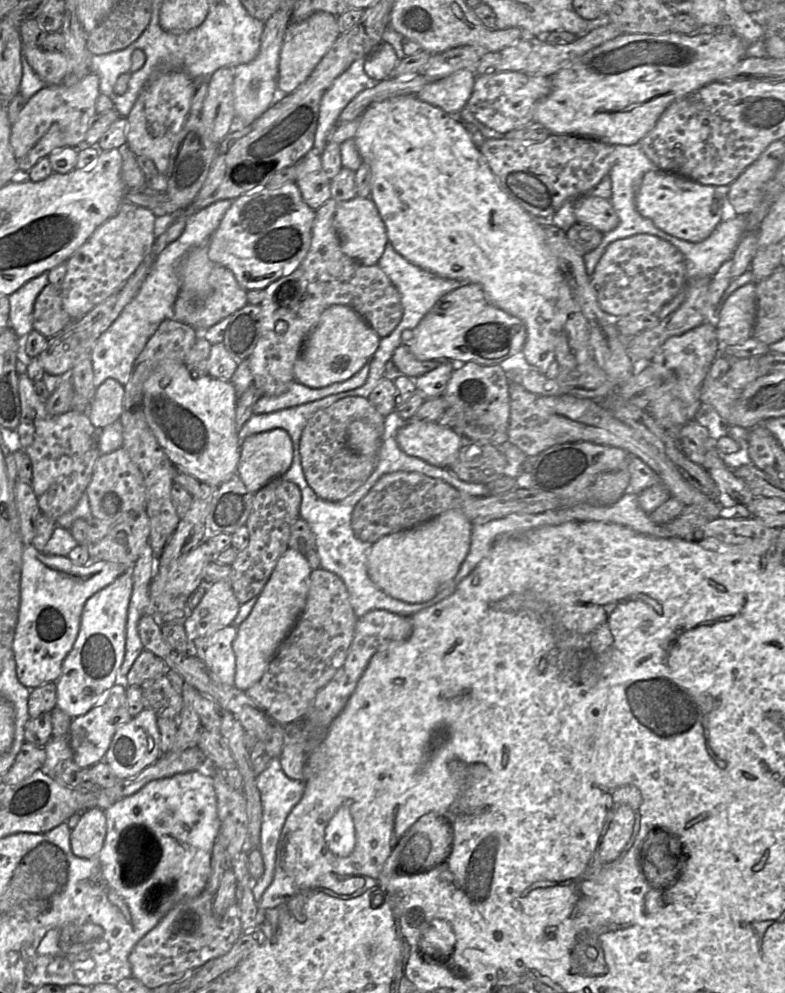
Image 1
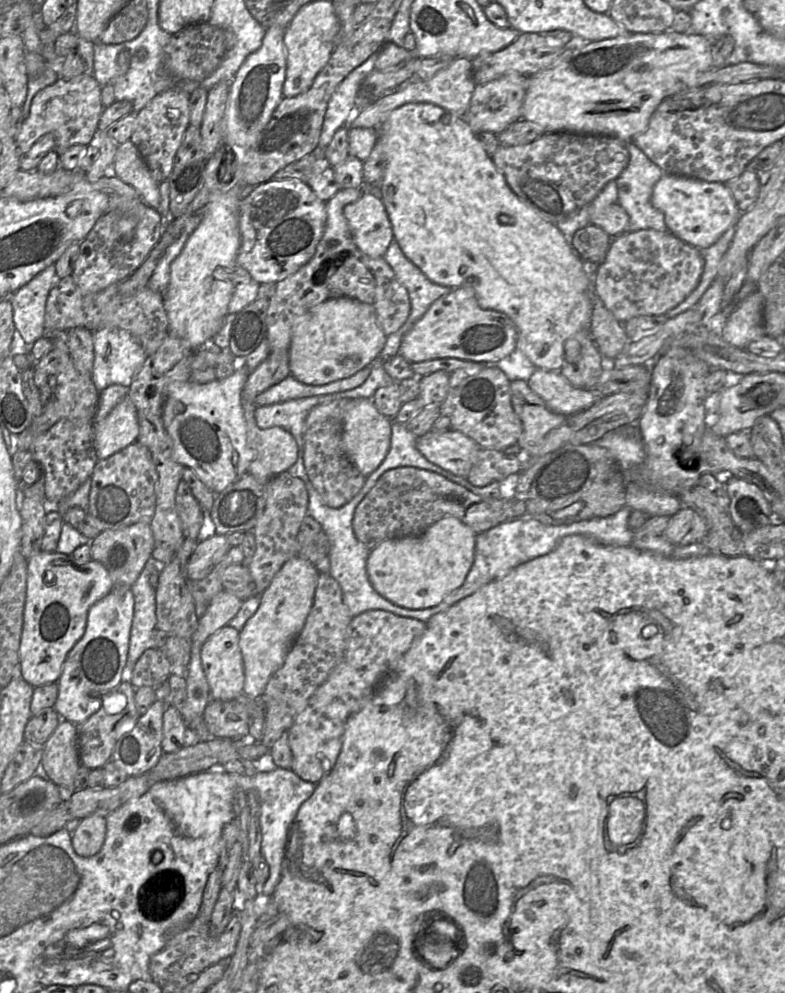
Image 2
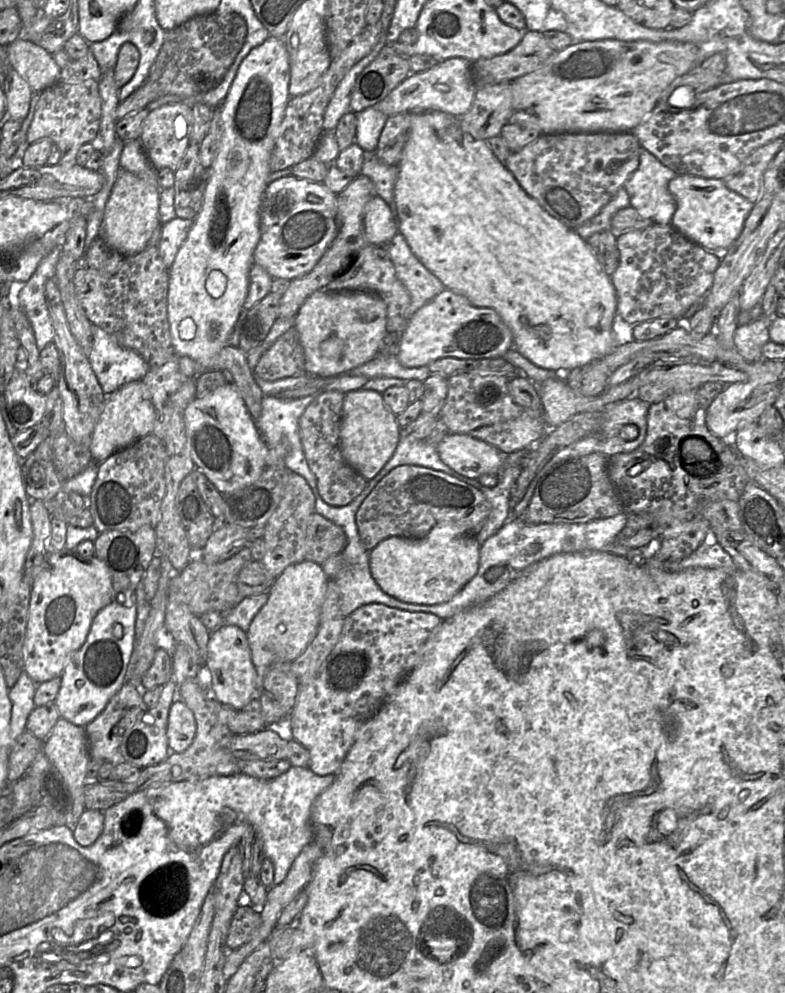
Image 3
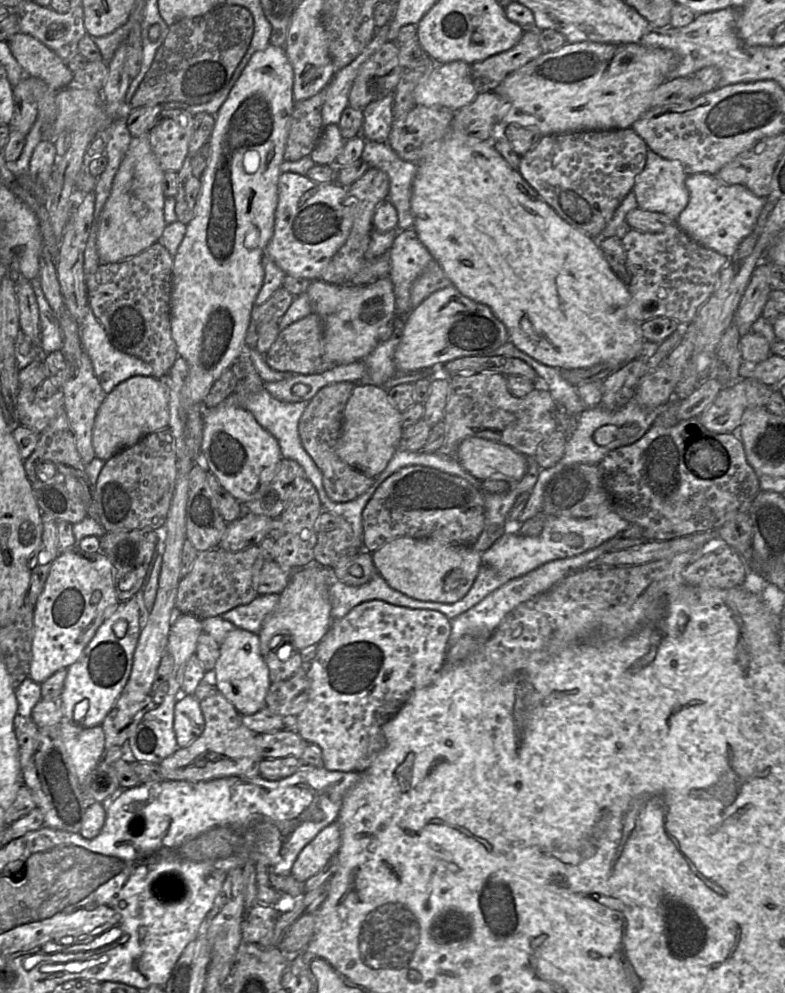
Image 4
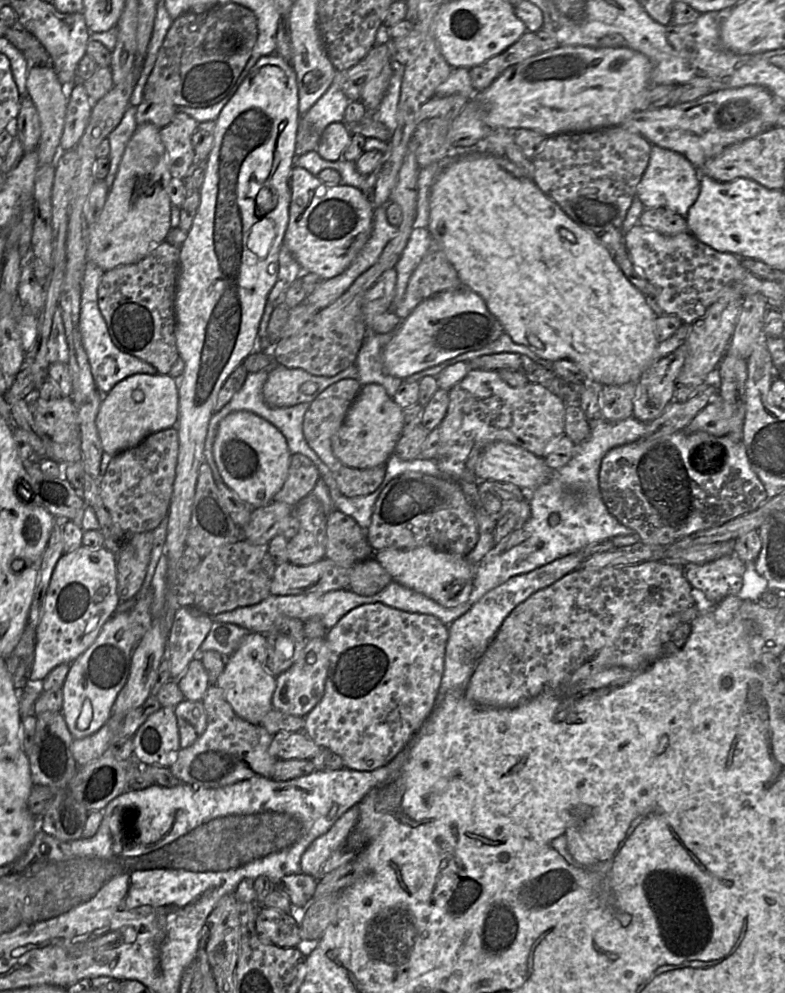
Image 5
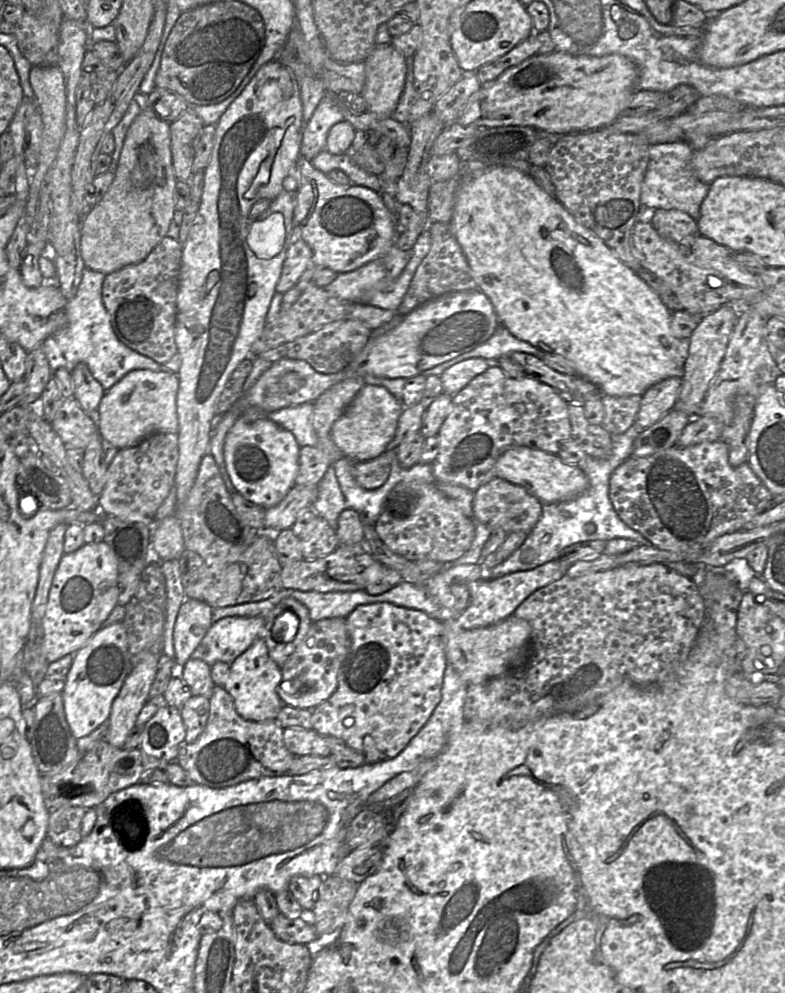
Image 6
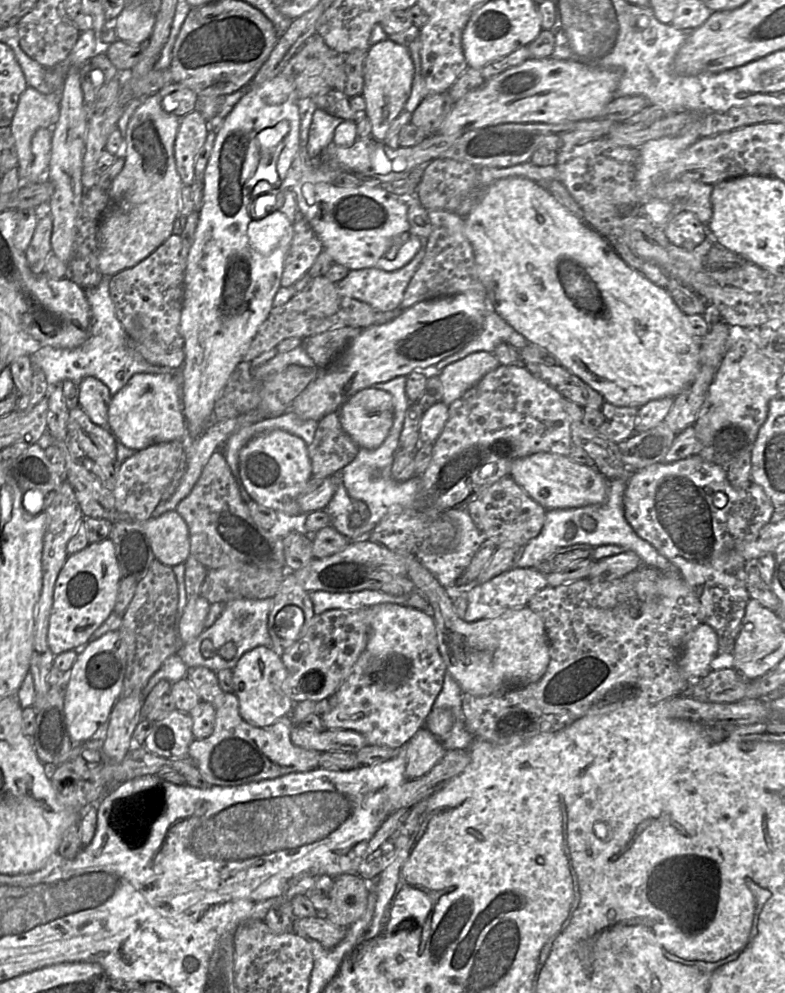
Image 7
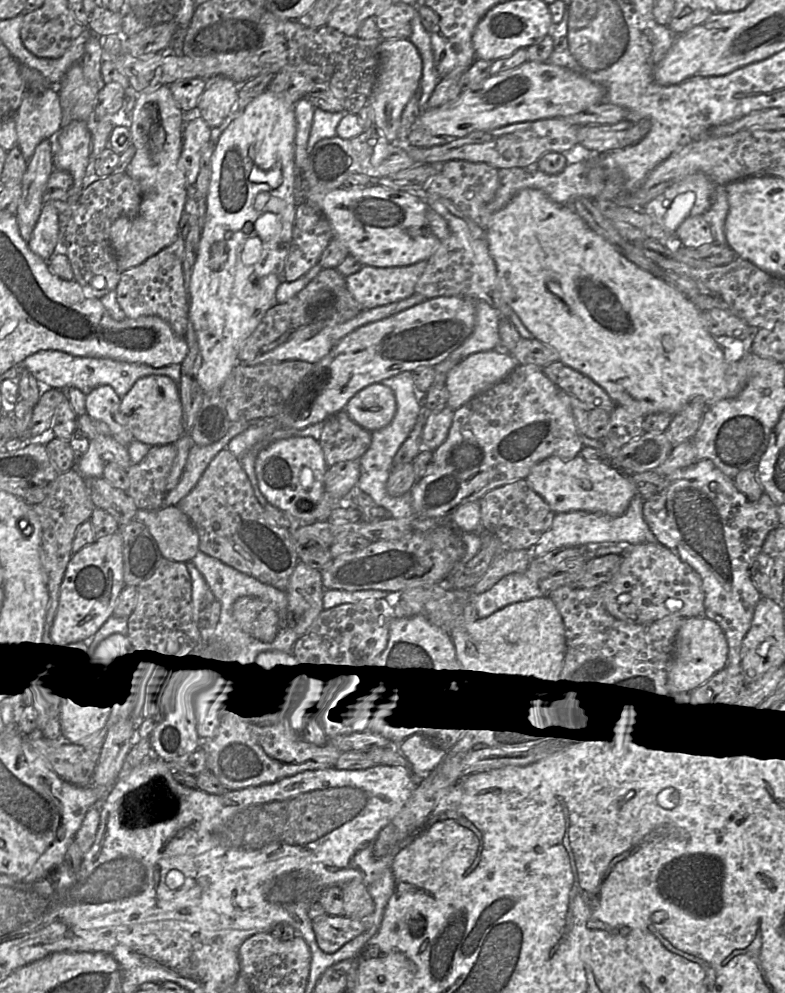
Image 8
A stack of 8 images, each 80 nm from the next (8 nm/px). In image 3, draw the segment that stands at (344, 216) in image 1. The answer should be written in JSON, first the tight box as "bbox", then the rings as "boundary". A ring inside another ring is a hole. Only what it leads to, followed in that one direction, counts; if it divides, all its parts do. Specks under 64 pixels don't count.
{"bbox":[364,196,398,246],"boundary":[[[374,196],[364,207],[364,234],[375,246],[387,245],[398,232],[395,210],[379,196]]]}

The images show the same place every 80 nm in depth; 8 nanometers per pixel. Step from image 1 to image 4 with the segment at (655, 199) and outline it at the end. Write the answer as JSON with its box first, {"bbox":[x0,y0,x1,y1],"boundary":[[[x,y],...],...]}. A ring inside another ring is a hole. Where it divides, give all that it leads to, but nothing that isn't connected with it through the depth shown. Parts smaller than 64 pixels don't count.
{"bbox":[675,173,765,258],"boundary":[[[706,173],[688,175],[685,185],[689,191],[689,202],[675,220],[676,225],[700,245],[730,258],[735,253],[740,242],[752,232],[764,206],[765,198],[754,195],[741,184],[728,185],[720,181],[716,176]]]}

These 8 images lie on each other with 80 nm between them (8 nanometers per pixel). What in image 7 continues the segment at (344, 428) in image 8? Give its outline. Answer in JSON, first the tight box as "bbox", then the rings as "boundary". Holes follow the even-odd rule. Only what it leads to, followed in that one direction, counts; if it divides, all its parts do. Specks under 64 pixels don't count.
{"bbox":[308,412,360,478],"boundary":[[[332,412],[318,422],[308,454],[312,477],[325,478],[340,474],[343,467],[357,456],[360,447],[343,429],[338,412]]]}

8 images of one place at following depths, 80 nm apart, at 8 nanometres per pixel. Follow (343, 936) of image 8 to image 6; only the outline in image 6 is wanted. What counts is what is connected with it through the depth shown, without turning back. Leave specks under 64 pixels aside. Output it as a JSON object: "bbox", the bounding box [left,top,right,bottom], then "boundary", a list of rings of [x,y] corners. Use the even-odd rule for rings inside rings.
{"bbox":[270,914,319,944],"boundary":[[[279,914],[270,922],[276,937],[287,943],[308,944],[319,936],[307,917],[288,918]]]}

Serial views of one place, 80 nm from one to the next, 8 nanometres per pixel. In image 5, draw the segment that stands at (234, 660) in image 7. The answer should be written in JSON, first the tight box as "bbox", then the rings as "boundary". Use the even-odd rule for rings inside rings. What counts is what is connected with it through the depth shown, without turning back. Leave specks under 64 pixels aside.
{"bbox":[198,620,250,659],"boundary":[[[213,620],[211,629],[200,645],[198,655],[214,650],[227,659],[237,650],[242,639],[249,633],[250,630],[236,624]]]}

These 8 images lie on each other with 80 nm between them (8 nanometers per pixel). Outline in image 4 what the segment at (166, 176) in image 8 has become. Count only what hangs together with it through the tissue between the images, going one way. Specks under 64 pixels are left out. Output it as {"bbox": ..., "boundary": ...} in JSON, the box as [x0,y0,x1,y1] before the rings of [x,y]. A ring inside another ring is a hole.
{"bbox":[96,132,167,263],"boundary":[[[148,132],[132,137],[99,217],[96,243],[101,263],[131,258],[159,240],[167,225],[162,188],[164,173],[152,151]]]}

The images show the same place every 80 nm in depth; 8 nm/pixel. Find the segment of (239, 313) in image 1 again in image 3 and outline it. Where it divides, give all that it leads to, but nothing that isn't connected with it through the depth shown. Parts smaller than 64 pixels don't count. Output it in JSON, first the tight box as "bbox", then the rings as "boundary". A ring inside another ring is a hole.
{"bbox":[232,293,281,354],"boundary":[[[269,293],[250,309],[243,309],[232,334],[232,346],[248,354],[266,338],[279,317],[281,295]]]}

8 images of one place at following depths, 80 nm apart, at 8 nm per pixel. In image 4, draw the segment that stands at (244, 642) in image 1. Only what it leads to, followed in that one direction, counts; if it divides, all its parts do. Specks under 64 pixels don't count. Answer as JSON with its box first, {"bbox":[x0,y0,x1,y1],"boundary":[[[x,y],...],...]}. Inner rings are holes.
{"bbox":[258,563,338,657],"boundary":[[[312,563],[292,571],[289,583],[279,594],[279,602],[276,608],[265,618],[258,632],[263,657],[275,645],[280,645],[282,641],[288,641],[293,649],[298,652],[310,646],[316,646],[321,641],[332,624],[329,588],[334,581],[338,580],[333,578],[332,567],[325,567],[320,564]]]}

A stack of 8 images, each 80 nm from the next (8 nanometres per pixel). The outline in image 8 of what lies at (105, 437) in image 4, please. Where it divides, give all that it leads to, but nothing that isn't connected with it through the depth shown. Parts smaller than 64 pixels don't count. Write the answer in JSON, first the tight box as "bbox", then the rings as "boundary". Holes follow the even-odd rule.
{"bbox":[120,375,185,446],"boundary":[[[151,375],[138,379],[121,398],[120,411],[134,440],[149,446],[174,444],[185,433],[179,385],[167,376]]]}

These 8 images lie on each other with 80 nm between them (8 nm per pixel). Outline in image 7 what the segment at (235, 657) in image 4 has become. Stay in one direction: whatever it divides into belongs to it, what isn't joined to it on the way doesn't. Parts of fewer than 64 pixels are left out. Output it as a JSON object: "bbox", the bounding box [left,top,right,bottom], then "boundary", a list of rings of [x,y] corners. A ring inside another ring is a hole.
{"bbox":[233,646,295,727],"boundary":[[[258,646],[246,652],[233,668],[234,694],[239,701],[241,716],[257,727],[266,727],[290,717],[295,703],[285,692],[287,669],[282,658],[270,647]]]}

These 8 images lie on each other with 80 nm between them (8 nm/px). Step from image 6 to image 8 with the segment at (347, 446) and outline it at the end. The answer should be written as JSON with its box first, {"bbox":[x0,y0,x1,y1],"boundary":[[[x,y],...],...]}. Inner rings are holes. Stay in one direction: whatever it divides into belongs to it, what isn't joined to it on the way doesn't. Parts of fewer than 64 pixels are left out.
{"bbox":[344,383,396,433],"boundary":[[[375,383],[353,396],[344,411],[355,423],[372,433],[392,421],[396,411],[395,396],[383,383]]]}

